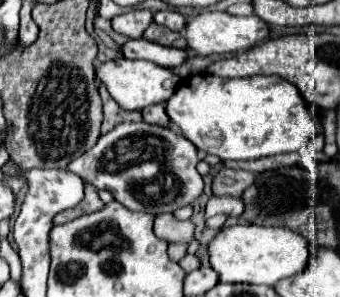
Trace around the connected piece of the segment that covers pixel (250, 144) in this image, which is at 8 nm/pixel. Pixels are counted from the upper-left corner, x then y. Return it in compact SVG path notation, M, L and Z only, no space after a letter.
M211 73L193 75L181 81L177 93L167 103L167 115L181 129L183 137L187 137L197 149L217 155L219 159L261 159L269 155L281 155L291 151L303 151L309 139L315 133L323 133L321 113L313 115L309 105L299 95L297 87L285 79L265 77L243 77L243 79L223 79Z

